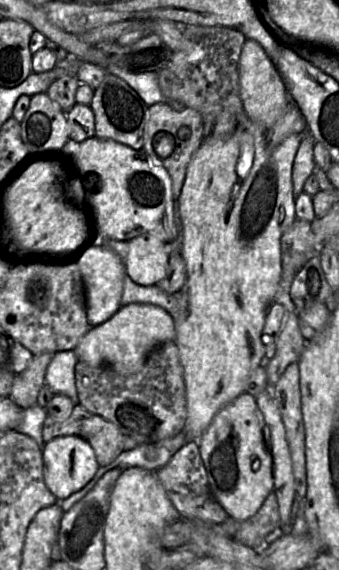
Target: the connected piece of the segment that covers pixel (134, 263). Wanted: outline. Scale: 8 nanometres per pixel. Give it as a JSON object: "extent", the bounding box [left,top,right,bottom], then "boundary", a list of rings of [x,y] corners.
{"extent":[124,232,169,286],"boundary":[[[146,232],[128,241],[128,255],[124,260],[126,274],[130,279],[141,286],[155,286],[162,280],[168,269],[169,247],[157,236]]]}

